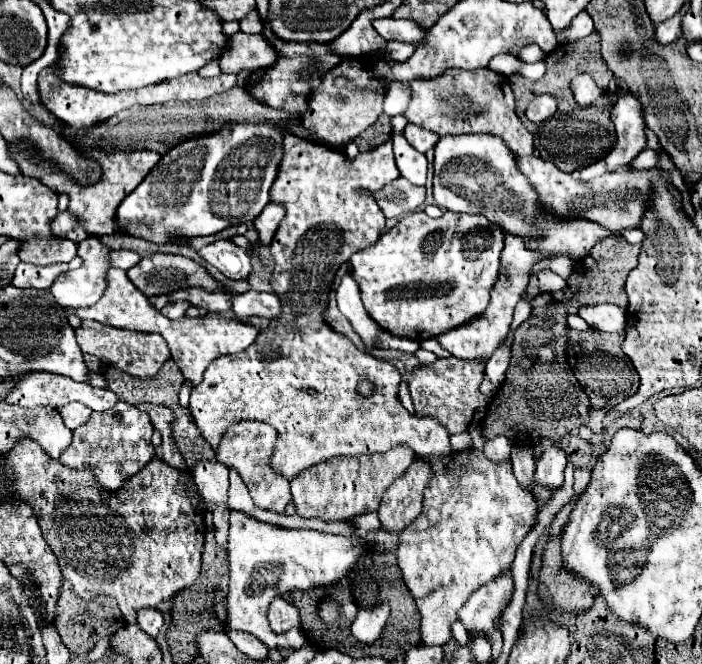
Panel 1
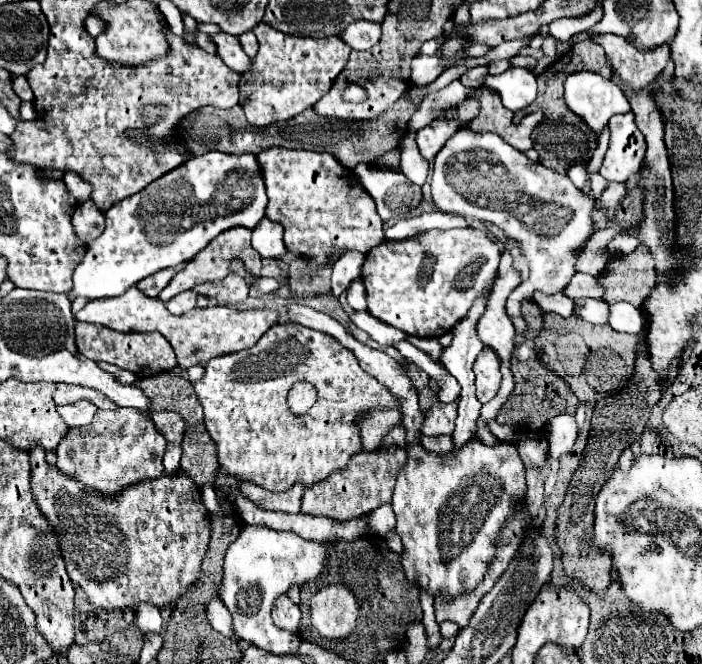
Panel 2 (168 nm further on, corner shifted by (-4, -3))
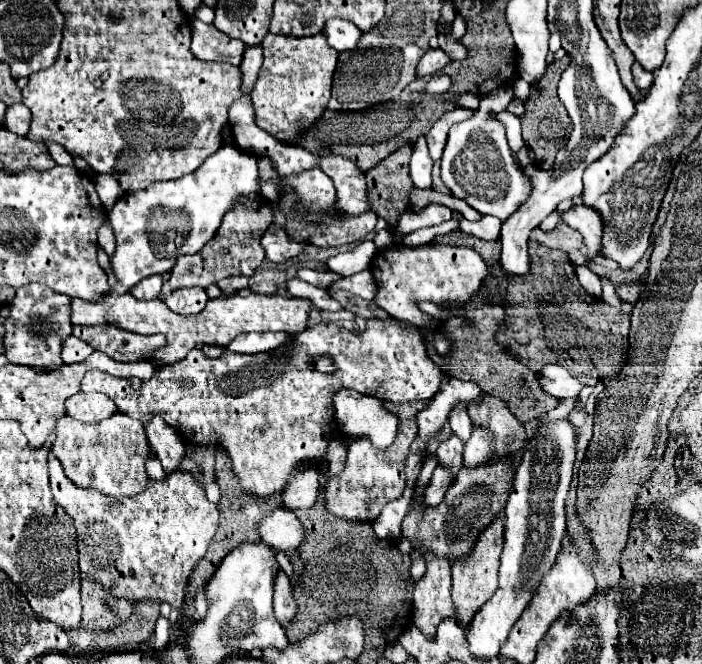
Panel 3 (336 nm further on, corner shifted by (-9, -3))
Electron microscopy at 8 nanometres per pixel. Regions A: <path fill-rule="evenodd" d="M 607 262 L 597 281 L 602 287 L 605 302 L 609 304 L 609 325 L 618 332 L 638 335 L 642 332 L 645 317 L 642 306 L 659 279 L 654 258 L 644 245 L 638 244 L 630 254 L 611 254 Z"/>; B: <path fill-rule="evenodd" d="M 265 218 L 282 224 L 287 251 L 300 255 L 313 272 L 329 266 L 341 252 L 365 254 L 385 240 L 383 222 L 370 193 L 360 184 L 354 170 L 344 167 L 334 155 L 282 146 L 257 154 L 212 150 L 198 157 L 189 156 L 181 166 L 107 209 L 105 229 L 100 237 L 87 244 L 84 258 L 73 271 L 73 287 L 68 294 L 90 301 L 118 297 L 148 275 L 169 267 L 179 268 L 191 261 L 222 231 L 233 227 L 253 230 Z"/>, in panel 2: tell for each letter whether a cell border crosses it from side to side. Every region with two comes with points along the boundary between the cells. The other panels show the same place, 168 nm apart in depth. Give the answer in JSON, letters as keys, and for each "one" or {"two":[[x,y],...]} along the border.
{"A":{"two":[[609,304],[625,301],[641,308]]},"B":{"two":[[257,154],[258,166],[261,169],[265,185],[266,217]]}}

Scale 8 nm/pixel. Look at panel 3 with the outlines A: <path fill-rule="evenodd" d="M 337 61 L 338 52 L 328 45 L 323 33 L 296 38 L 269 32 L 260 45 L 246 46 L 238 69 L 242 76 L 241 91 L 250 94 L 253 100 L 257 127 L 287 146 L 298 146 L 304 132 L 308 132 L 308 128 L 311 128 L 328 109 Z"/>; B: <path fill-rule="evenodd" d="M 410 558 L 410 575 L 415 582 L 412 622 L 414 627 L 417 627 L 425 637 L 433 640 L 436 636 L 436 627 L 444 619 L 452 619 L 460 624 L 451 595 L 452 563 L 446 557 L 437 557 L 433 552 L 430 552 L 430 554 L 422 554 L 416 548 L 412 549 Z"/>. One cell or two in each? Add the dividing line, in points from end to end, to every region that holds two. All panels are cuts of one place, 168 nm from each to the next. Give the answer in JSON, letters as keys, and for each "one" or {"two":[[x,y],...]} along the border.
{"A":{"two":[[260,45],[262,62],[257,78],[251,87],[250,94]]},"B":{"two":[[424,554],[425,571],[415,582]]}}

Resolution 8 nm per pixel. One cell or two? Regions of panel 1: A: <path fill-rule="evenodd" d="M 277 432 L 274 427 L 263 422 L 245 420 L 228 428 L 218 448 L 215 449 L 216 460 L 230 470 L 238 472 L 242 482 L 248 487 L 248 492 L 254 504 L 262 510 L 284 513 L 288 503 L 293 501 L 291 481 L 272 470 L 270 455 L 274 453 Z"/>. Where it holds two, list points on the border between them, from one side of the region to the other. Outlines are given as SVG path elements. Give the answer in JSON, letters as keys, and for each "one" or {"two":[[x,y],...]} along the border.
{"A":"one"}

